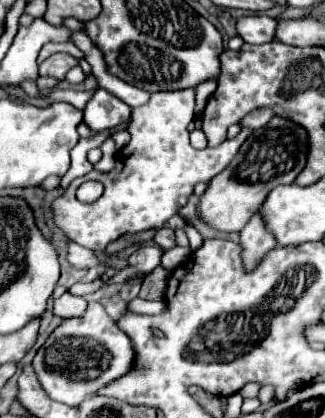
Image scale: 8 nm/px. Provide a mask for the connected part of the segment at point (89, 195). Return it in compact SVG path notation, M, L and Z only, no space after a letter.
M84 182L76 192L77 199L81 202L94 202L103 193L104 186L101 182Z

